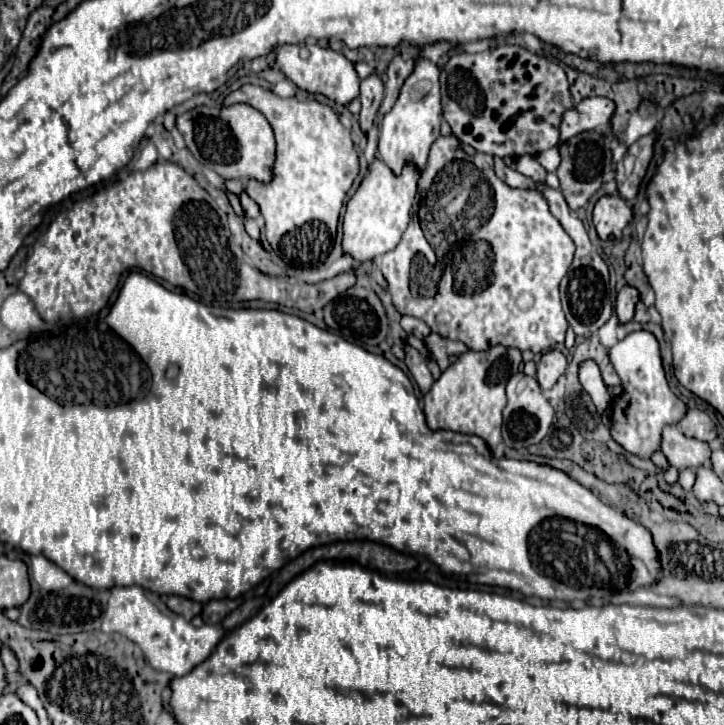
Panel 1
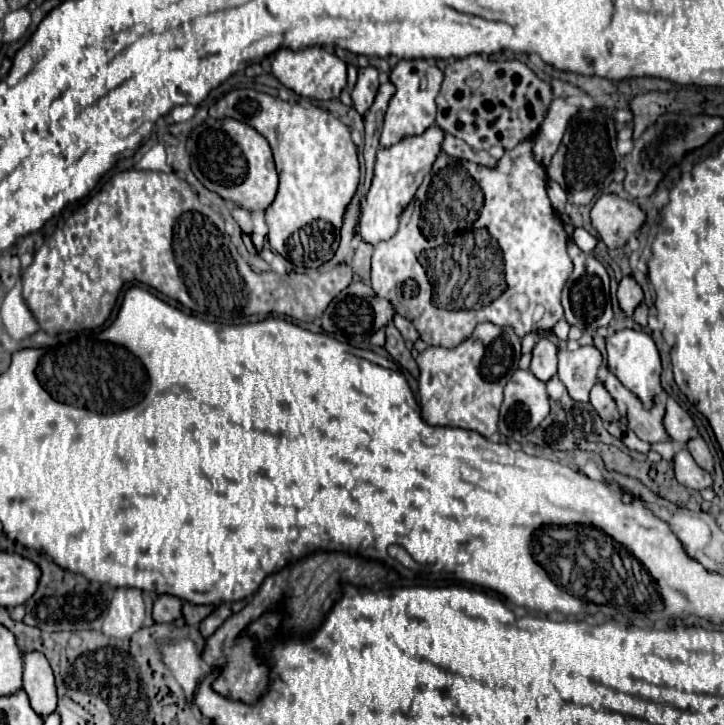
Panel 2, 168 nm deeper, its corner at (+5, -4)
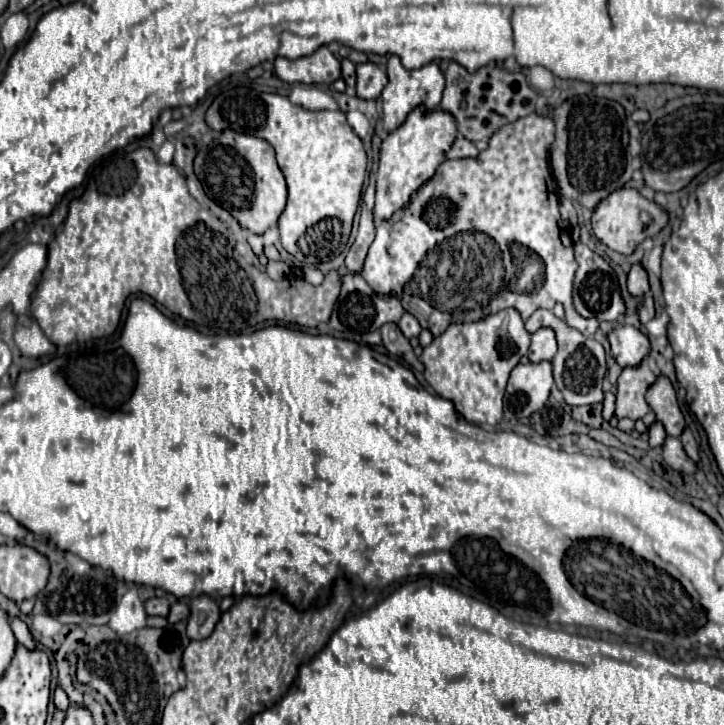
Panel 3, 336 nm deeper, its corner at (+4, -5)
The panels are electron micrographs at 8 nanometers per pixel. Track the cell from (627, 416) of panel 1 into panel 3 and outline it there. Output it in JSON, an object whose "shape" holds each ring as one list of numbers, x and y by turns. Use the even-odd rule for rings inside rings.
{"shape":[[630,325,612,329,608,333,608,341,612,345,614,359,622,369,638,365,638,361,644,361,650,355,650,339]]}

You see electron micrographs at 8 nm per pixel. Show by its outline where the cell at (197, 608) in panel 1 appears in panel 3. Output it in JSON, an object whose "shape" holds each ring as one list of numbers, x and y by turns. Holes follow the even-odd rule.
{"shape":[[154,597,154,599,148,599,146,603,146,613,148,615,162,615,162,617,166,617,168,613,170,613,170,601,168,599,158,599,158,597]]}

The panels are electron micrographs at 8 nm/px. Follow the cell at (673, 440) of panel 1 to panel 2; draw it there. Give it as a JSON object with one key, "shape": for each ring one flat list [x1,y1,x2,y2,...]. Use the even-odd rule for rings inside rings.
{"shape":[[609,374,603,380,603,384,609,390,609,394,613,396,613,400,617,402,621,422,627,424,641,440,645,440,649,444,669,440,669,436,667,436,665,428,663,428,663,422,661,422,663,412,665,412,665,400,667,400,665,392,657,394,653,398,653,406,647,410,643,406,643,402,619,382,617,376]]}

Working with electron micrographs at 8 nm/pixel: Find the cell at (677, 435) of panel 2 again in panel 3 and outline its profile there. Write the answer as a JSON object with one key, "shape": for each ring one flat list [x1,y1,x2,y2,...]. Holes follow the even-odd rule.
{"shape":[[658,377,658,381,648,389,646,401,648,401,650,409,656,413,658,421,664,425,666,433,670,437,680,437,686,427,686,421,678,407,676,393,666,377]]}

